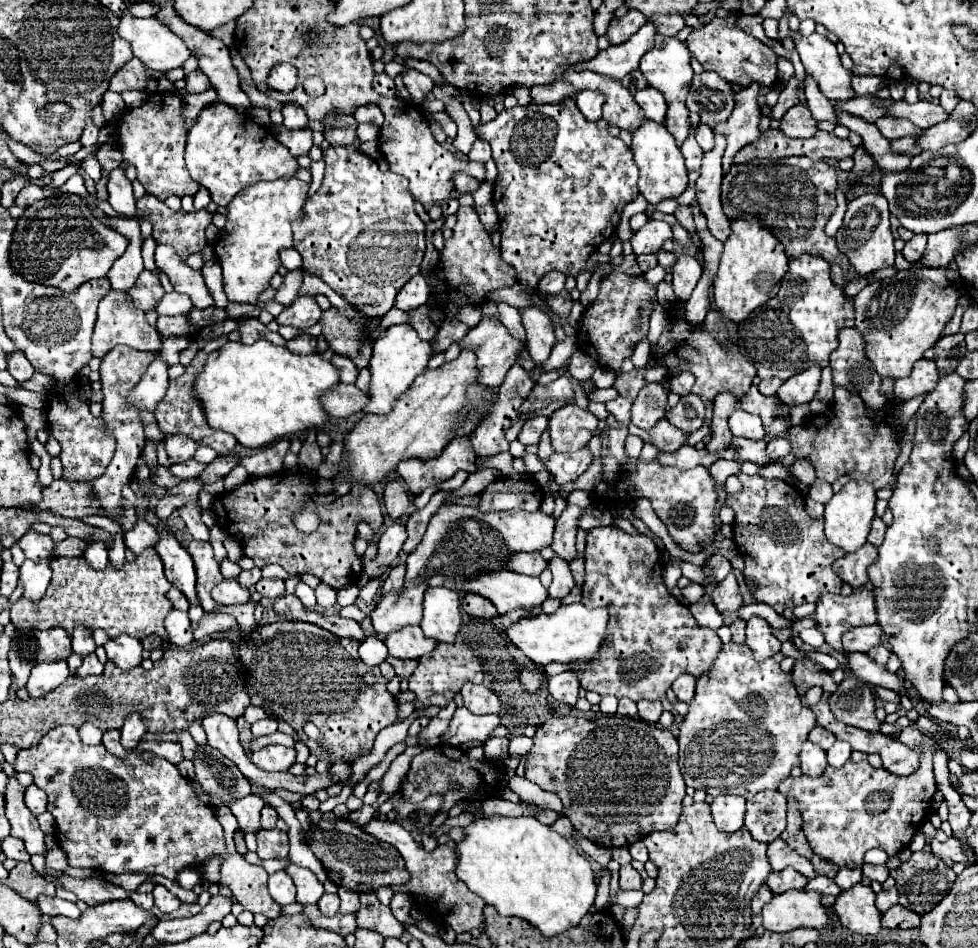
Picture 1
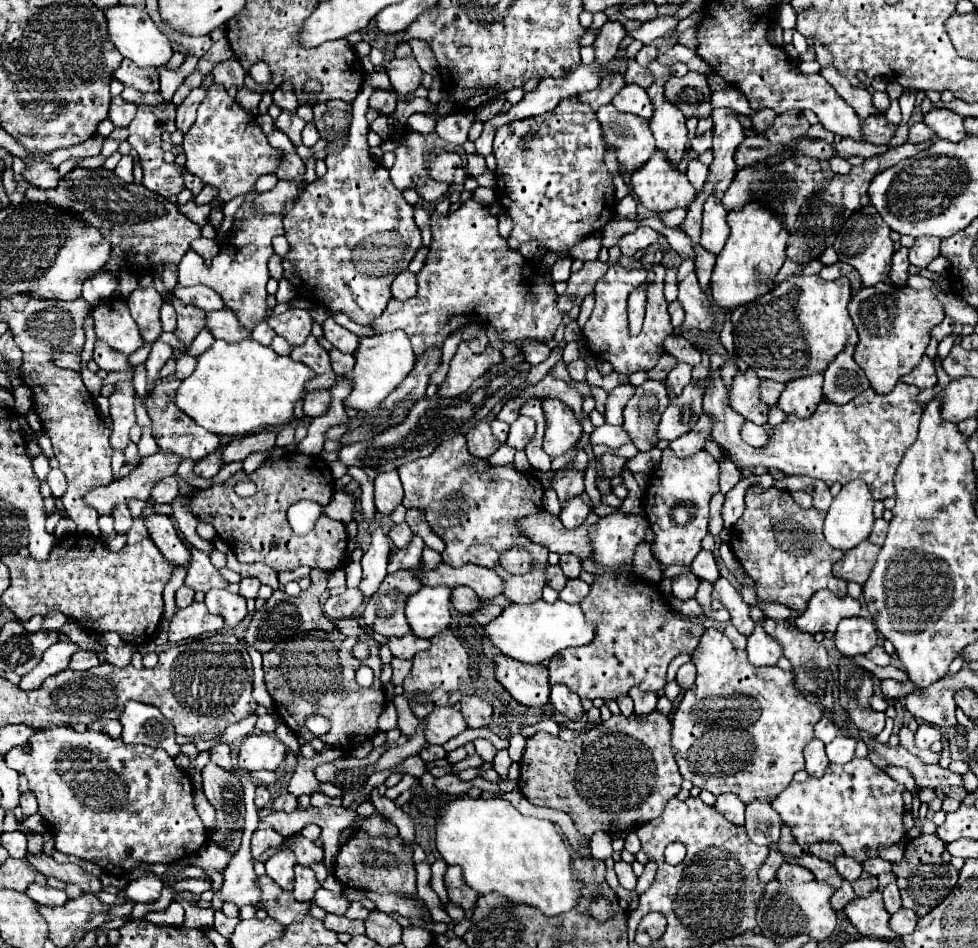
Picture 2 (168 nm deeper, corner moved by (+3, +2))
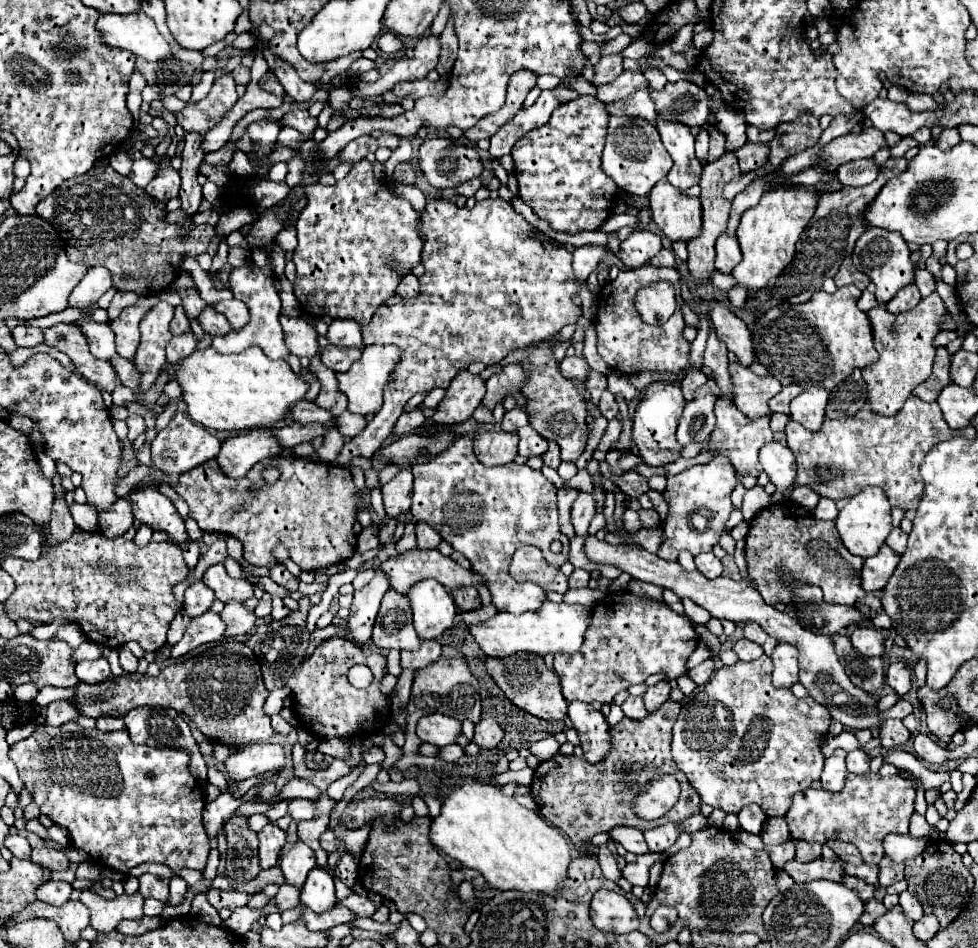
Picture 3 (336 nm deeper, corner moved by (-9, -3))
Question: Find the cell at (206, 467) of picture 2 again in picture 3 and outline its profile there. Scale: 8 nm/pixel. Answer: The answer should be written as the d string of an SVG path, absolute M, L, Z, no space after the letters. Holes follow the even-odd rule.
M257 429L227 437L221 443L217 461L225 475L241 479L255 463L265 457L275 457L281 451L283 447L277 443L277 437L269 429Z

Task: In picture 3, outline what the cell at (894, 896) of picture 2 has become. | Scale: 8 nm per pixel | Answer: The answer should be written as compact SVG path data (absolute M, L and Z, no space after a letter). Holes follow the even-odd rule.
M903 891L903 893L899 895L899 905L901 905L903 913L905 913L907 917L911 917L913 921L919 921L919 919L923 917L923 907L921 907L921 903L919 903L909 891Z

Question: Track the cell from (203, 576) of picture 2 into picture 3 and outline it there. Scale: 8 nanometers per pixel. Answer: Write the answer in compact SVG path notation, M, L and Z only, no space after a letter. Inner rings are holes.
M223 563L211 565L207 569L207 573L203 575L203 581L207 587L211 587L215 591L215 597L223 603L229 603L229 601L243 603L253 597L253 585L247 579L229 577Z

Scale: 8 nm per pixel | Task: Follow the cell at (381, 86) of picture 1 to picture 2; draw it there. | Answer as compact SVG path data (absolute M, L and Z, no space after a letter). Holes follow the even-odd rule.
M363 86L353 102L353 120L351 120L351 128L349 128L349 134L347 134L347 146L341 148L341 150L335 150L331 154L327 154L325 158L325 164L327 164L327 172L325 176L317 178L315 182L311 182L303 192L301 192L301 198L297 202L297 206L285 214L283 222L285 222L285 238L289 242L289 254L283 258L283 268L285 268L285 278L295 286L297 295L306 299L313 299L316 304L321 304L333 312L343 312L347 314L353 322L357 324L371 324L375 318L381 316L381 312L385 310L389 298L391 298L391 284L393 280L397 278L397 274L401 274L403 270L407 270L409 262L413 260L415 252L421 248L421 230L417 228L415 220L413 220L413 206L407 204L407 200L403 198L403 194L393 186L391 178L389 178L389 170L385 166L381 166L371 154L369 154L369 144L367 144L367 132L369 132L369 124L365 120L365 114L369 110L369 96L375 92L375 88L371 86Z

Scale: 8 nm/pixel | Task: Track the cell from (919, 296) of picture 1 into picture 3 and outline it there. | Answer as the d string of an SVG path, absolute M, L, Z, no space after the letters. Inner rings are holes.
M931 293L927 299L921 299L917 307L905 313L889 313L883 305L871 309L867 315L873 323L873 337L875 337L875 349L879 353L879 361L863 369L863 379L867 383L867 401L871 403L873 413L877 415L897 415L901 411L903 403L909 399L911 391L929 379L931 365L935 357L933 337L941 331L937 325L937 319L947 313L941 297L937 293Z

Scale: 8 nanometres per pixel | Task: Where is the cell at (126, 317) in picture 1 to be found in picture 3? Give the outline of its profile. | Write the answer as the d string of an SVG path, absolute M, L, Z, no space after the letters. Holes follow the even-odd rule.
M145 295L137 299L137 303L123 309L123 313L111 323L111 329L115 333L117 353L125 359L133 359L137 347L139 347L139 321L157 305L155 295Z

